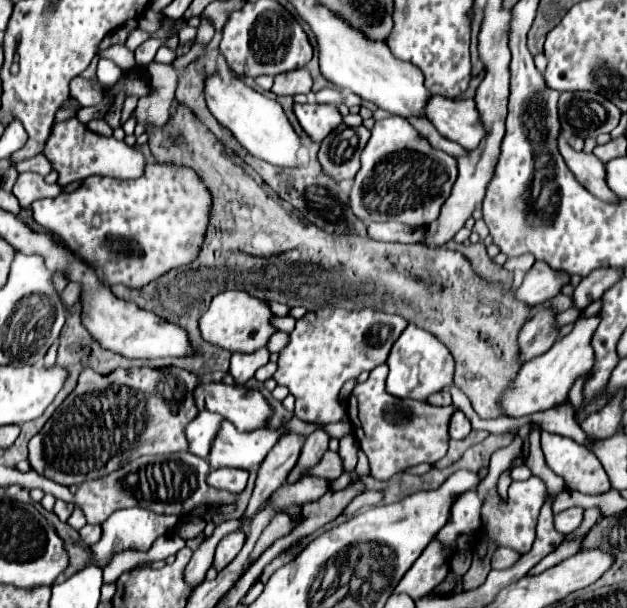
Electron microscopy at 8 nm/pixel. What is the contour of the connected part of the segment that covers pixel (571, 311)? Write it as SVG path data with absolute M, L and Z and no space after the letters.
M571 307L556 316L556 326L558 328L563 327L569 323L574 323L580 316L582 310L577 310L575 307Z

